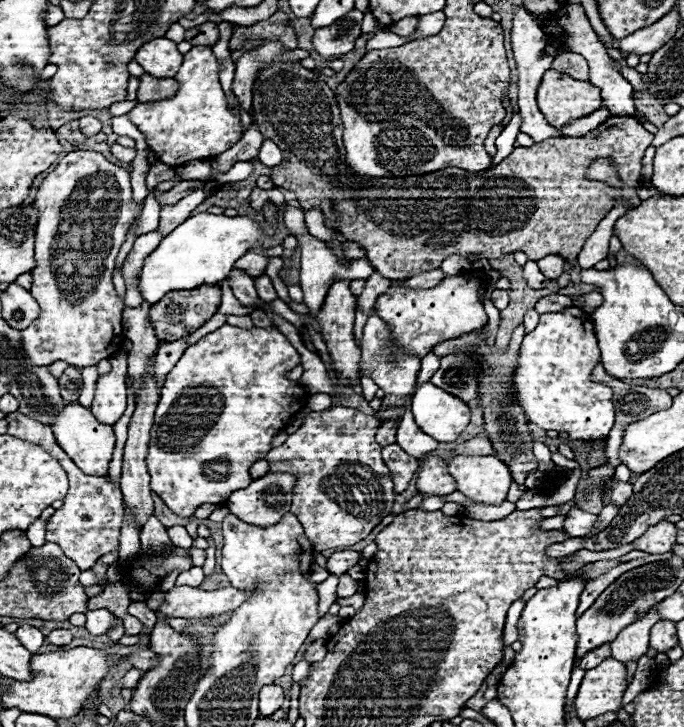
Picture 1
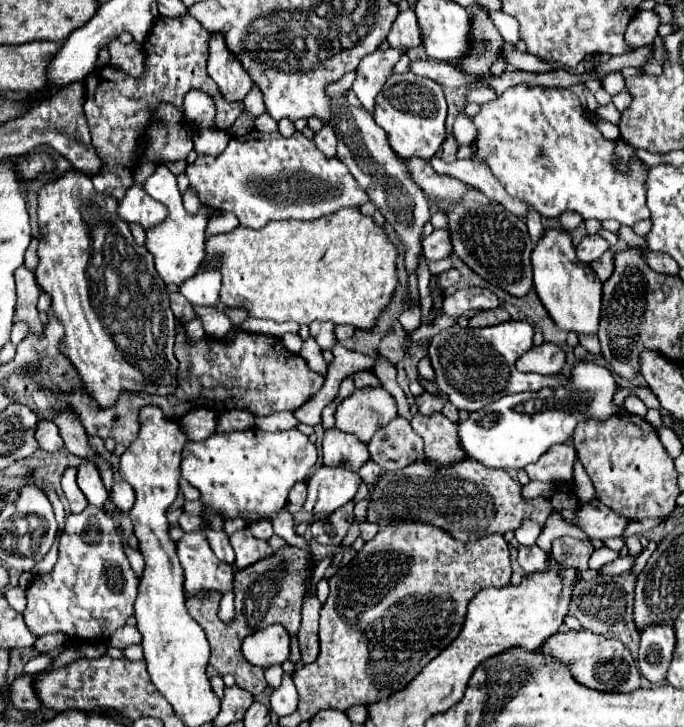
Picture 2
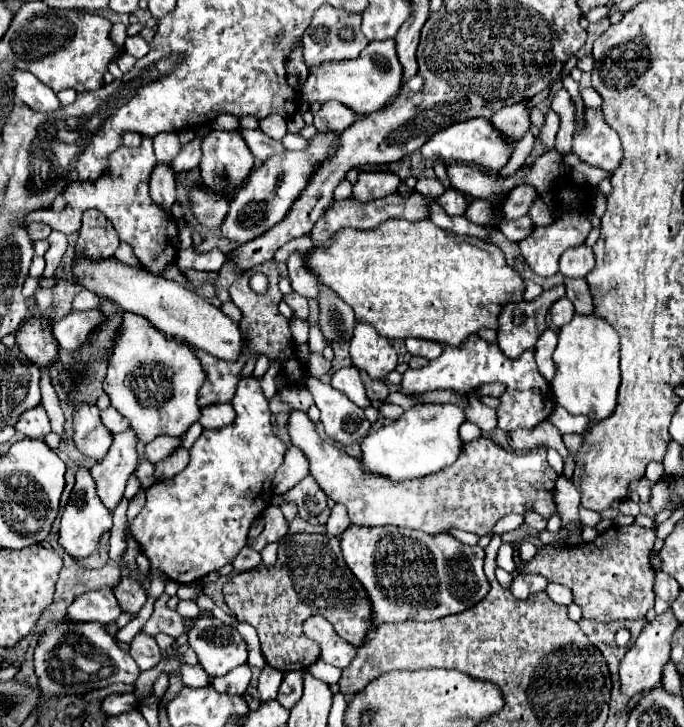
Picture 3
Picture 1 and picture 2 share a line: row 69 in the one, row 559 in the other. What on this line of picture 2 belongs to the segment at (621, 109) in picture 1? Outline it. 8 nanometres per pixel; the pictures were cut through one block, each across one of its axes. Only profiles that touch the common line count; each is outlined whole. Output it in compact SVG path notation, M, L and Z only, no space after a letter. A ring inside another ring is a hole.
M598 548L590 556L590 568L592 570L598 570L598 568L602 568L604 564L608 564L608 562L612 562L616 558L618 558L618 552L614 552L610 548Z

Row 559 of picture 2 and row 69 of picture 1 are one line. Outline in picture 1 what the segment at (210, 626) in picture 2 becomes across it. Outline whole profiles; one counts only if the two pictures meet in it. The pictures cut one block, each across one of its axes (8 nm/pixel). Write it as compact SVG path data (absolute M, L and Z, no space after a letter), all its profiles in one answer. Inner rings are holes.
M288 62L288 64L270 64L268 68L264 68L254 84L254 118L256 118L256 126L260 128L262 136L268 138L268 140L274 140L278 144L278 148L282 150L284 154L284 160L282 164L274 166L272 168L272 182L280 188L288 188L290 192L294 192L298 196L298 202L304 210L312 210L314 206L322 208L324 212L324 218L326 218L326 226L328 228L336 228L346 240L350 242L358 242L364 252L366 252L366 258L368 262L372 264L372 268L376 272L380 272L382 276L390 278L390 280L406 280L406 278L412 278L416 274L422 274L422 272L430 272L430 270L436 270L440 268L442 260L452 256L452 254L458 254L458 256L468 256L468 254L484 254L488 260L492 258L502 258L506 254L514 254L518 250L526 252L528 260L540 260L548 254L560 254L562 258L566 258L568 262L576 262L578 260L578 252L582 250L584 242L588 240L588 236L596 230L598 222L610 212L610 208L614 206L614 200L616 198L622 198L626 200L632 208L640 204L640 198L636 196L636 188L642 184L642 176L640 176L640 170L642 170L642 156L644 156L644 150L652 144L652 138L654 134L650 134L634 116L610 116L604 124L600 124L596 130L588 132L586 136L582 138L568 138L568 136L562 136L562 138L552 138L552 140L544 140L544 142L536 142L534 146L530 148L514 148L512 154L508 158L504 158L500 164L484 170L484 172L466 172L466 170L460 170L460 168L444 168L444 170L436 170L436 172L430 172L430 174L422 174L422 176L408 176L408 178L378 178L378 180L358 180L354 176L348 174L346 166L344 166L344 158L346 158L346 152L344 152L344 144L342 144L342 122L340 122L340 110L338 110L338 102L332 94L332 90L328 88L326 82L322 82L318 78L318 74L314 70L306 70L304 66L300 66L298 62ZM602 156L608 156L618 174L620 174L620 180L624 182L624 188L612 188L608 184L602 184L602 182L590 182L586 180L586 168L590 162L594 162L596 158L602 158Z

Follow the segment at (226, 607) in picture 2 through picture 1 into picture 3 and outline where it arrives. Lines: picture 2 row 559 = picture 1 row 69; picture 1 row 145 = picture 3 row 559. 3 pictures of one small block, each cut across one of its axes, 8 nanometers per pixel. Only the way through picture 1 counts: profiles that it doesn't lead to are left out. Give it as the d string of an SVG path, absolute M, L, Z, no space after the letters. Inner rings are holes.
M252 376L242 378L232 404L236 408L236 420L222 430L204 430L190 448L188 466L178 476L160 480L146 490L146 506L130 526L150 568L178 584L194 584L212 570L220 570L234 562L236 554L246 546L250 524L270 506L272 478L288 450L274 434L268 400L264 398L258 380L252 380Z

